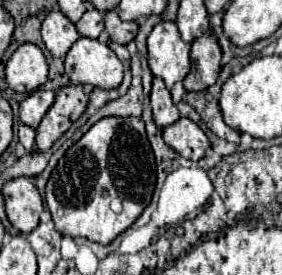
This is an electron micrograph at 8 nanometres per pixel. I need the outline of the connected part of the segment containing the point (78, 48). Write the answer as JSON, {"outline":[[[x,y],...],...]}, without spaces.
{"outline":[[[79,38],[65,56],[65,72],[71,84],[93,88],[117,88],[123,80],[123,64],[115,52],[99,40]]]}

